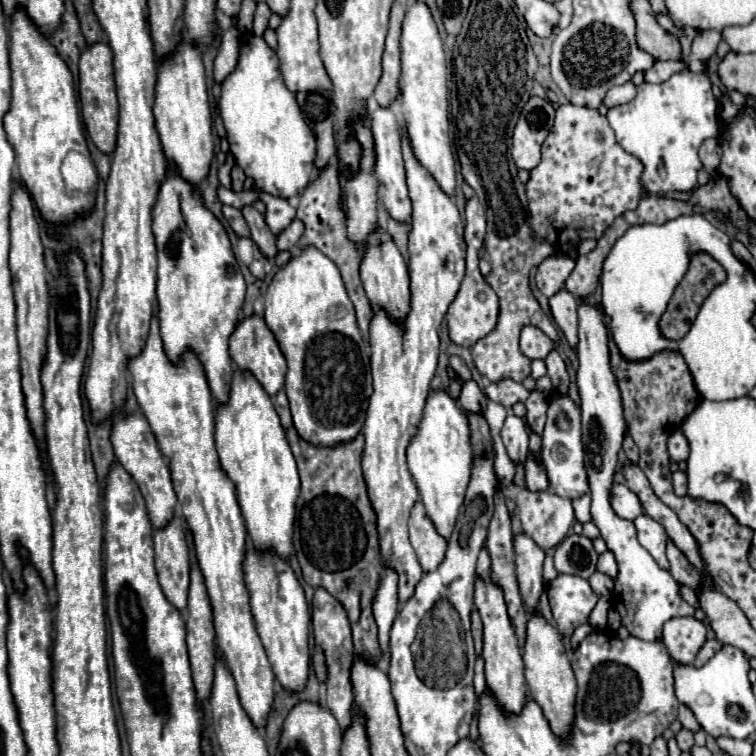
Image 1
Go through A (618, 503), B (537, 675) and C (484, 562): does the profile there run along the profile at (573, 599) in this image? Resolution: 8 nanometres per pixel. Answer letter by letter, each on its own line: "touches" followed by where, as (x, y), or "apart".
A: apart
B: touches (558, 630)
C: apart

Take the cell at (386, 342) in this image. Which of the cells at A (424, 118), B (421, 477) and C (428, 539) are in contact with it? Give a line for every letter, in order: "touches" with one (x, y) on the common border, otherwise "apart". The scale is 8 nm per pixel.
A: touches (426, 169)
B: touches (410, 444)
C: touches (410, 540)

